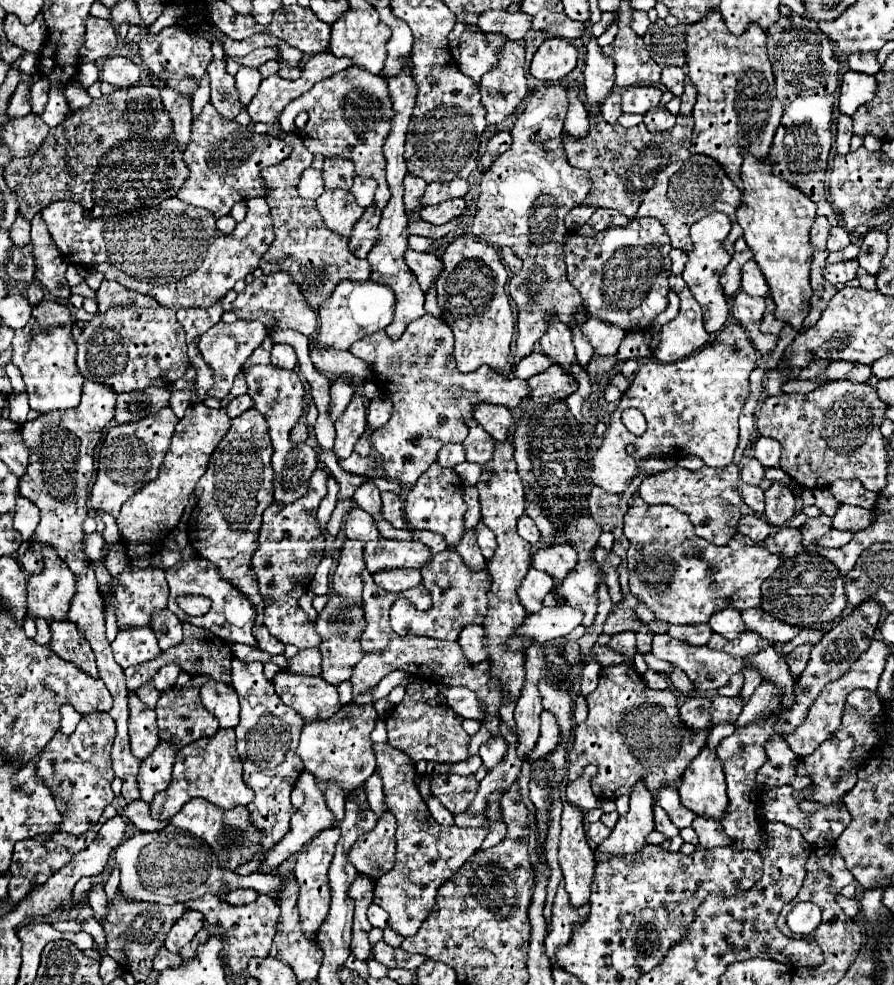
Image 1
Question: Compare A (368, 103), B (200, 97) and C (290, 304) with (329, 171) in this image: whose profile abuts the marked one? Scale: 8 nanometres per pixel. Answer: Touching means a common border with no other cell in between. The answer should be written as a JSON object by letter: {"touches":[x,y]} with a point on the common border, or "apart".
{"A":{"touches":[346,159]},"B":"apart","C":"apart"}

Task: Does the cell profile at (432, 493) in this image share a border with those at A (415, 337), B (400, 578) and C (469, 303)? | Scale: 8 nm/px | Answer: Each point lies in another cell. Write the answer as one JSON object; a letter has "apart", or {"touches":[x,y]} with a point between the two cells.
{"A":{"touches":[422,473]},"B":"apart","C":"apart"}

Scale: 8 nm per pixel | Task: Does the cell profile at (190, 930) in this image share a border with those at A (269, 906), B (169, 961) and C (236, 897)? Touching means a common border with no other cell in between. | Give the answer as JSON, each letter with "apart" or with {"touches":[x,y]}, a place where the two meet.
{"A":{"touches":[199,912]},"B":{"touches":[168,949]},"C":"apart"}

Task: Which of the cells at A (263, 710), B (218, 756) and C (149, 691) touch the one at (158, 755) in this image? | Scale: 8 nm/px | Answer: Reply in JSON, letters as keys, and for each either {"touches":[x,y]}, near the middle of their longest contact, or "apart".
{"A":"apart","B":{"touches":[170,780]},"C":"apart"}

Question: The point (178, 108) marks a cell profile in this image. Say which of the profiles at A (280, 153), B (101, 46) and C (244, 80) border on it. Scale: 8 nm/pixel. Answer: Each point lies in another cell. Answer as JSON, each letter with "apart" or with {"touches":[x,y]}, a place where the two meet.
{"A":{"touches":[190,134]},"B":"apart","C":"apart"}

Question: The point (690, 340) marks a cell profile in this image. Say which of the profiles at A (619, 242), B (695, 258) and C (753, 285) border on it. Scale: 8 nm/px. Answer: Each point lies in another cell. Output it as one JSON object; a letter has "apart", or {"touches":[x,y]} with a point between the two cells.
{"A":{"touches":[668,281]},"B":{"touches":[698,303]},"C":"apart"}

